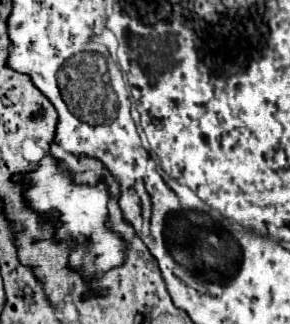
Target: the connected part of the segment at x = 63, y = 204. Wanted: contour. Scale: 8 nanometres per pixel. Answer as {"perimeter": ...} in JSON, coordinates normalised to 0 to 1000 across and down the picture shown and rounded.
{"perimeter":[[[148,481],[148,494],[134,500],[134,519],[121,531],[107,531],[93,549],[100,549],[107,574],[86,599],[86,611],[107,623],[107,636],[155,667],[169,667],[183,648],[210,654],[217,698],[197,710],[190,735],[224,735],[245,753],[245,765],[252,765],[252,778],[238,790],[245,827],[279,833],[293,846],[293,858],[314,864],[314,858],[355,852],[362,833],[410,821],[424,809],[431,747],[397,716],[362,704],[369,617],[376,617],[362,568],[259,574],[245,562],[245,543],[210,512],[197,512],[197,500],[176,481]]]}

